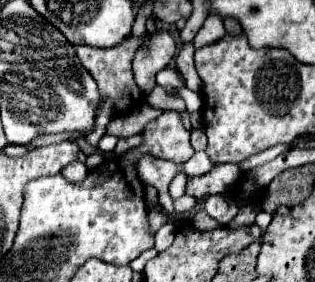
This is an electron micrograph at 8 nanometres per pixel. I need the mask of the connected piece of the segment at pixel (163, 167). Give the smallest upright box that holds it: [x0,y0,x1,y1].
[137,157,179,214]

